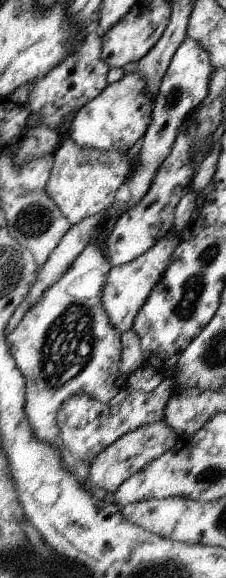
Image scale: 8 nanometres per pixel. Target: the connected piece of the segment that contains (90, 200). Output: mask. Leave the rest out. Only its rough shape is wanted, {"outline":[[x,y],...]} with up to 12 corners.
{"outline":[[60,140],[46,193],[70,225],[112,206],[126,152]]}

